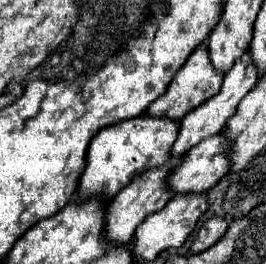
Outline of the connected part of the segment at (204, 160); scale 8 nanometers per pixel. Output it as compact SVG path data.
M224 133L200 141L168 177L168 187L174 193L206 193L230 171L228 153L230 139Z

